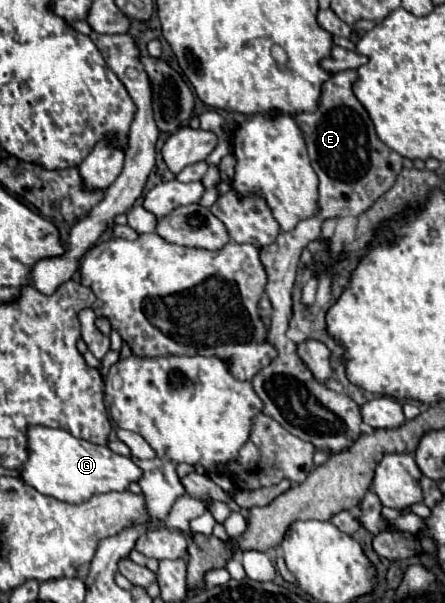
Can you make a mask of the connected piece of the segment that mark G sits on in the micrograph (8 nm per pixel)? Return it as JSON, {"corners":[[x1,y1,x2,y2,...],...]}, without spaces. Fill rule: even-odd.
{"corners":[[32,425,28,427,26,435,28,459,20,469,20,477,26,485,34,487,42,495,50,495,68,503,82,503,96,493,124,491,142,475,142,471,130,461,130,457,116,455,108,447,94,445,84,439,76,439,64,429]]}

